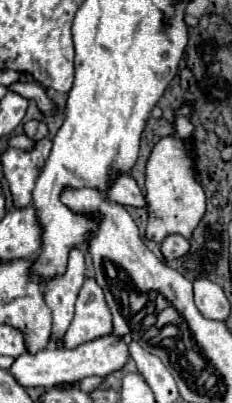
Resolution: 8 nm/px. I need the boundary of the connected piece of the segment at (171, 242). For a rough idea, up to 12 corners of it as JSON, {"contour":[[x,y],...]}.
{"contour":[[170,235],[162,241],[164,259],[184,257],[190,243],[180,235]]}

